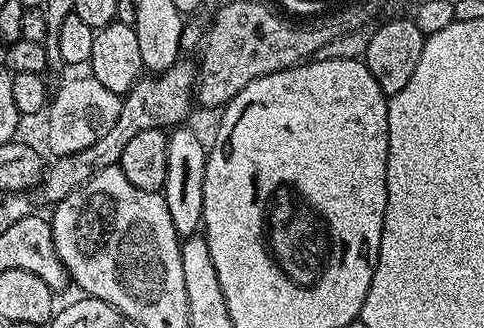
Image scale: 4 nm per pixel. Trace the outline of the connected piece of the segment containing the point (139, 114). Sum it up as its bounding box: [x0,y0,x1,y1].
[36,61,196,205]

